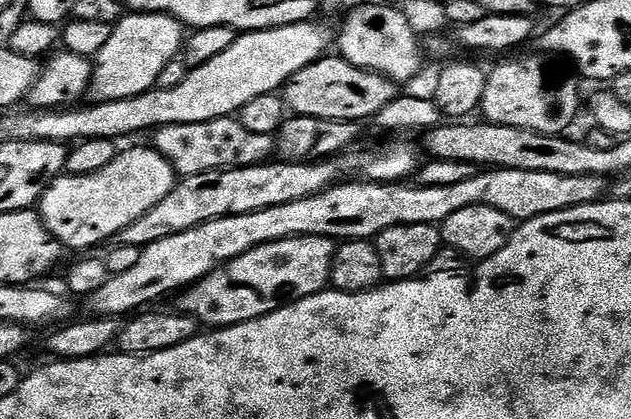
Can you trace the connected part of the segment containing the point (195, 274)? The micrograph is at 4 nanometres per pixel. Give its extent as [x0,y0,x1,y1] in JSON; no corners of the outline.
[85,168,609,319]

